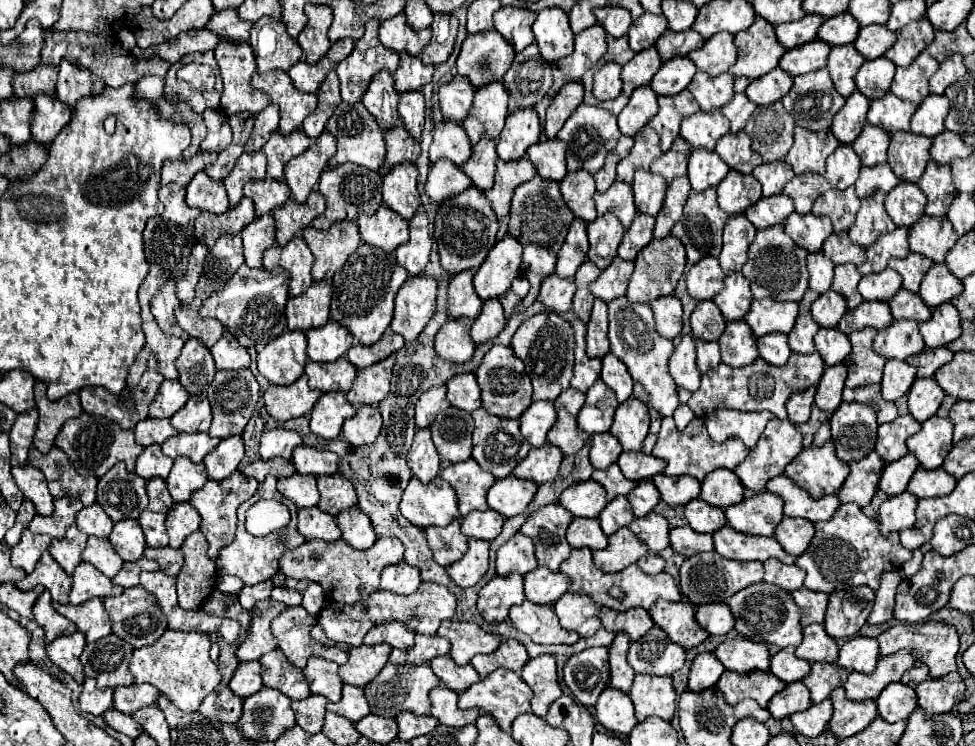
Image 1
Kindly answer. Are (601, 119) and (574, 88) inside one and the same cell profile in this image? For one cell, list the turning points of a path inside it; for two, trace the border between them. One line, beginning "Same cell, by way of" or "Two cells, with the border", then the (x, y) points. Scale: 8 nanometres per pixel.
Two cells, with the border (556, 138), (558, 131), (562, 129), (568, 117), (573, 115), (573, 112), (583, 103)

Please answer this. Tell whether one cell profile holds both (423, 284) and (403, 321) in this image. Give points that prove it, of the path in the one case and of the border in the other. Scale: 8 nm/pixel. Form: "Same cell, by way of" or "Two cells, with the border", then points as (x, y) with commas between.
Same cell, by way of (400, 300)

